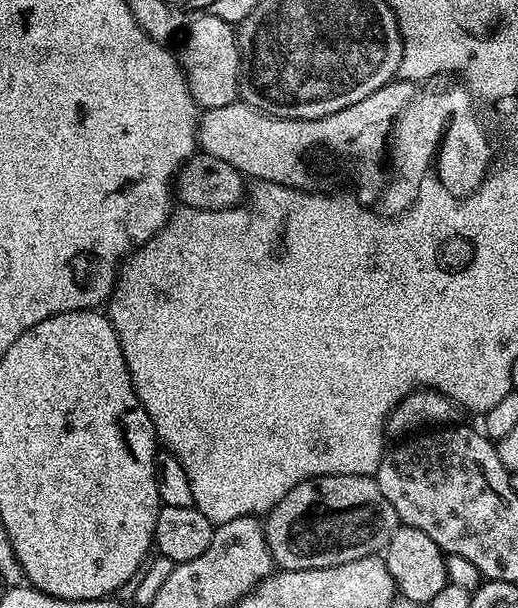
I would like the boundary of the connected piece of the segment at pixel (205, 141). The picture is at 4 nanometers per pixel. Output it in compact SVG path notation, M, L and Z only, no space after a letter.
M391 85L369 93L369 97L357 101L357 105L349 105L320 119L279 119L247 103L236 101L221 105L221 109L209 109L200 114L197 147L202 154L229 161L233 169L251 181L285 185L299 193L331 193L337 189L334 187L356 187L360 200L371 201L367 199L375 199L378 195L380 198L385 187L383 160L398 107L396 88Z

